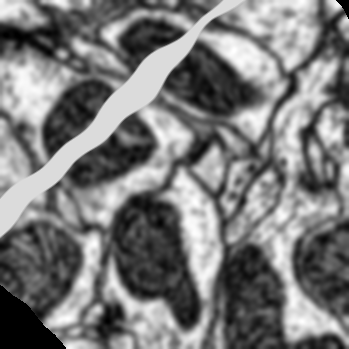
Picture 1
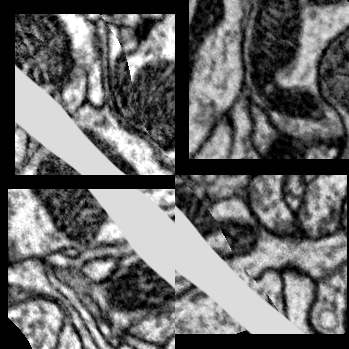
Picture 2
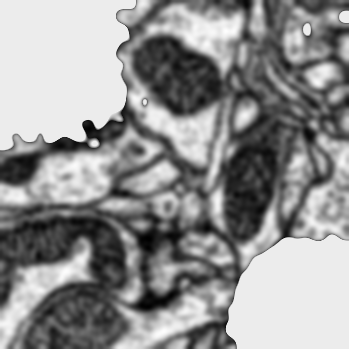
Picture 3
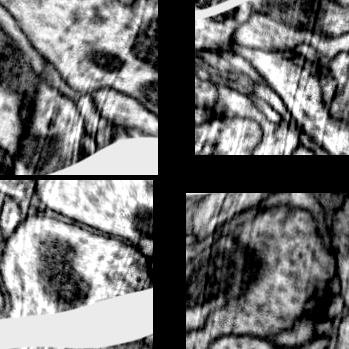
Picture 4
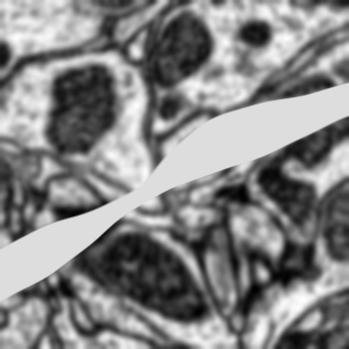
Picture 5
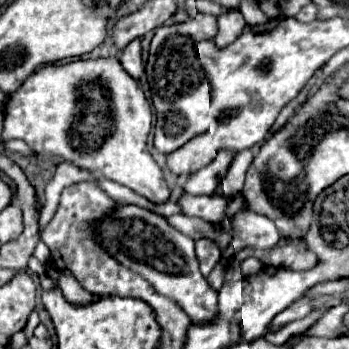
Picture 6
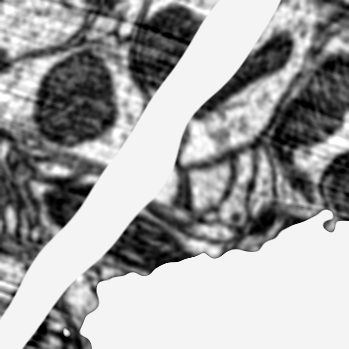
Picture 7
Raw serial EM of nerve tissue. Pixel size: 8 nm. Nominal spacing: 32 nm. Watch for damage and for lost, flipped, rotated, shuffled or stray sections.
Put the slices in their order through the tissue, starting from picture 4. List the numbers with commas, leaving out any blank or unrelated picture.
4, 6, 5, 3, 2, 7, 1

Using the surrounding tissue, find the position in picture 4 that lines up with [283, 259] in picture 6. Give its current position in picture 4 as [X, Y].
[272, 38]

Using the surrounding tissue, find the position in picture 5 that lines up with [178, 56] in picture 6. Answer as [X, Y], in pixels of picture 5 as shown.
[180, 40]

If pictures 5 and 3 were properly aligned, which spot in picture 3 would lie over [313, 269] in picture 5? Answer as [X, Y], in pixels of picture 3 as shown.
[145, 317]

